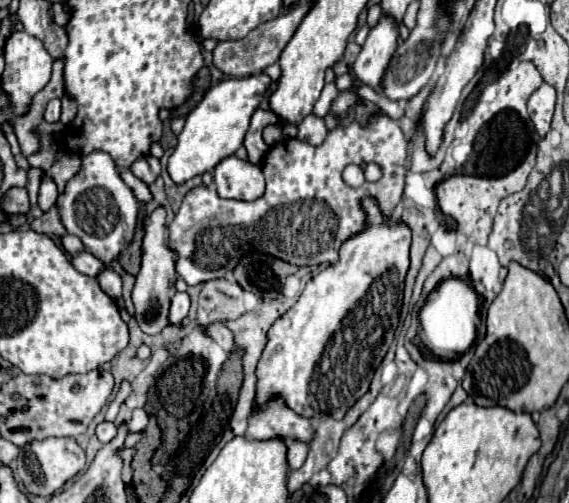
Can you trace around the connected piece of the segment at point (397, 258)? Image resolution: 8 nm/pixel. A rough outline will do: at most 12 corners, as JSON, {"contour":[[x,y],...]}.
{"contour":[[365,228],[271,326],[257,404],[341,420],[399,322],[411,228]]}

